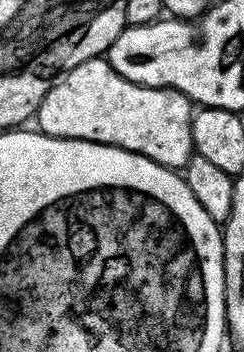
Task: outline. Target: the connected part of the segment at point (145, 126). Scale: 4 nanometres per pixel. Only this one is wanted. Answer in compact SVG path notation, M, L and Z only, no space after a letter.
M104 56L79 63L50 87L35 109L40 132L51 137L75 137L118 145L142 157L149 157L166 167L186 160L191 149L187 126L191 109L186 98L174 89L148 89L123 79Z

